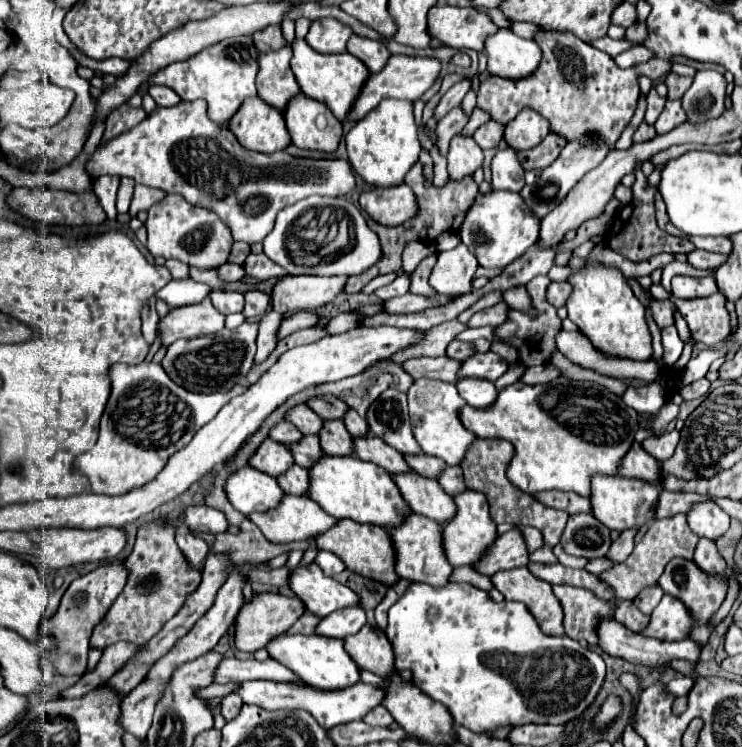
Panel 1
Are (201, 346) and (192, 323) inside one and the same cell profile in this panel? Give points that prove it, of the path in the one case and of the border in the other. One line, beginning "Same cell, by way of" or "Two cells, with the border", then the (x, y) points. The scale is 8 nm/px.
Two cells, with the border (168, 348), (172, 343), (180, 339), (195, 339), (204, 335), (215, 335), (218, 331), (225, 329)

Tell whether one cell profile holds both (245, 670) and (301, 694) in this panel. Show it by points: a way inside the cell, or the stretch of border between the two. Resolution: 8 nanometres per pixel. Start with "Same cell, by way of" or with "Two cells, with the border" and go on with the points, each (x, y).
Two cells, with the border (241, 684), (243, 684), (243, 682), (260, 679), (301, 683)

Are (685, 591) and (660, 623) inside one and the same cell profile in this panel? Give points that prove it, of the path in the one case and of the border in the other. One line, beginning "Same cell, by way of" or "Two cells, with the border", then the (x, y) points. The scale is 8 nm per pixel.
Two cells, with the border (665, 594), (670, 594), (672, 597), (680, 599), (691, 611), (691, 616), (695, 619), (695, 625), (689, 638)

